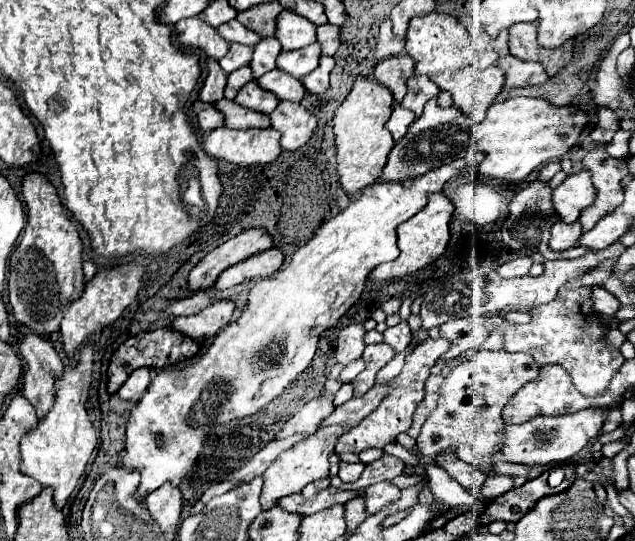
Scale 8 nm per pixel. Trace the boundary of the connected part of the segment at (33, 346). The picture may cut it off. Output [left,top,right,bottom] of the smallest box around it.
[19,333,63,419]

